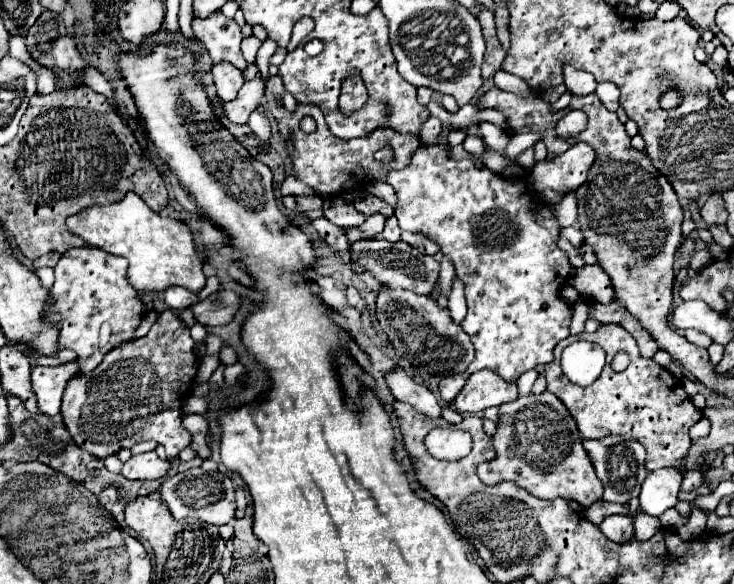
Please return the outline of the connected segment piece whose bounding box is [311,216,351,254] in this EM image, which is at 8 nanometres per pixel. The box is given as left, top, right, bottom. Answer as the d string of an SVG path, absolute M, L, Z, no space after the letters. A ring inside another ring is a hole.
M321 216L321 218L313 220L311 224L315 226L315 230L321 234L321 238L323 238L323 240L333 248L333 250L343 252L343 254L347 254L347 252L349 252L351 242L347 240L347 236L345 236L343 228L335 226L335 224L333 224L333 222L329 222L325 216Z

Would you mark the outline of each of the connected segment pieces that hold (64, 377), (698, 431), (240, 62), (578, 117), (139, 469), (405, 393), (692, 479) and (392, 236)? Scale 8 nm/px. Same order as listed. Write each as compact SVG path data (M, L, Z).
M69 362L63 366L47 368L47 366L37 366L31 372L33 380L33 392L37 400L37 408L41 414L55 416L61 410L61 398L67 382L79 374L79 364Z
M707 418L699 420L699 422L695 424L695 428L691 428L691 440L699 440L699 438L705 438L705 436L709 436L709 430L711 430L711 424L709 424L709 420L707 420Z
M213 12L209 18L193 18L193 32L213 62L231 62L239 70L247 68L241 54L241 28L235 20Z
M571 110L565 114L565 118L557 124L557 134L561 138L567 138L567 136L577 136L579 132L583 132L587 126L587 116L579 110Z
M145 452L131 456L125 464L121 474L129 480L159 480L169 474L171 460L161 460L155 452Z
M401 366L387 372L385 382L395 400L411 404L415 410L425 412L429 418L441 418L441 406L433 392L427 386L417 384L411 376L407 376Z
M693 468L693 470L689 470L689 472L685 474L685 480L683 480L681 490L693 490L693 488L701 486L701 480L703 480L701 470L699 470L699 468Z
M396 216L388 218L383 229L383 238L389 242L397 242L400 240L401 233Z

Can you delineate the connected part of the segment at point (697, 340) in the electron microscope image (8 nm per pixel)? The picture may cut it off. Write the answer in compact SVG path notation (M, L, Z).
M685 330L685 332L683 332L683 336L685 336L691 344L695 344L695 346L709 348L709 346L713 344L713 340L711 340L707 334L699 334L699 332L695 332L695 330Z

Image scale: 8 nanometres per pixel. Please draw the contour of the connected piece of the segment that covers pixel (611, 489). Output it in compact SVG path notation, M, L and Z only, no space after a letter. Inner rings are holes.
M611 434L611 436L605 436L603 440L583 440L583 448L587 450L587 454L595 466L595 472L597 472L599 480L603 482L603 488L605 488L603 500L605 502L625 504L631 498L639 496L639 490L647 476L647 470L643 466L645 464L645 448L637 440Z

